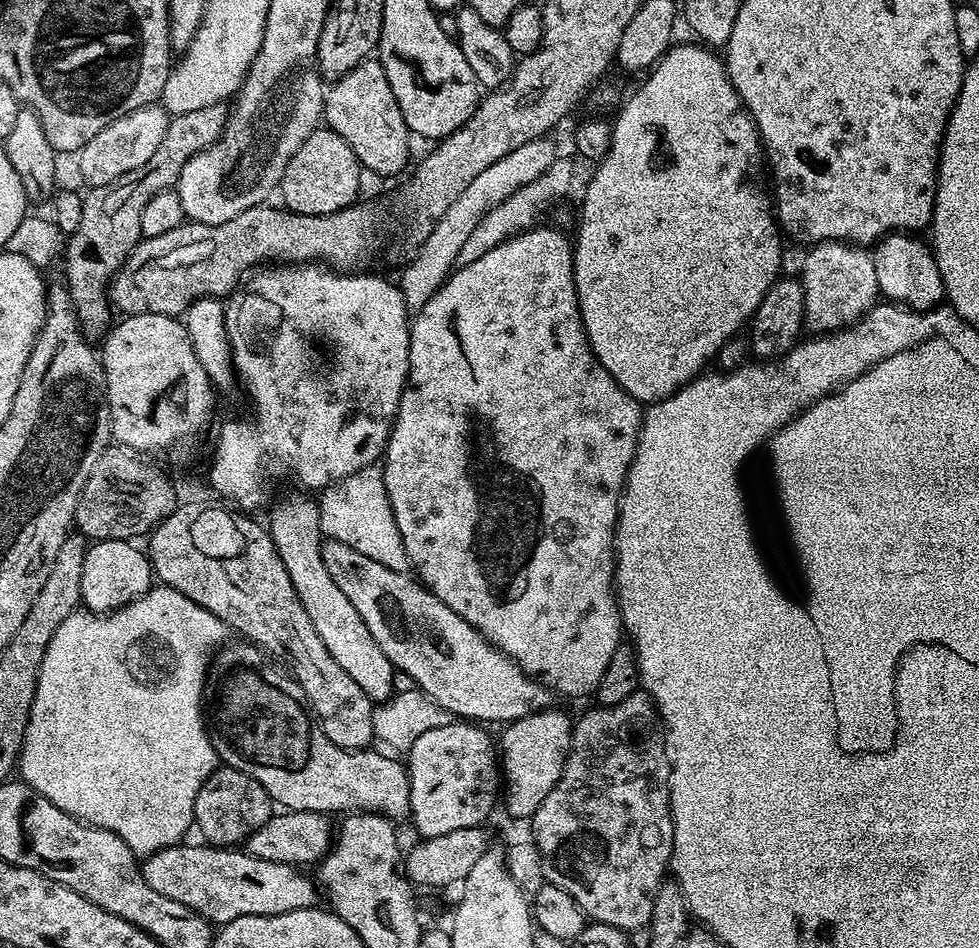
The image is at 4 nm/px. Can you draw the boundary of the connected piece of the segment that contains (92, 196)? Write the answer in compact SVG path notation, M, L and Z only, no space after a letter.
M223 103L202 106L202 110L190 110L190 114L171 117L162 144L142 166L122 174L109 185L89 187L83 193L82 222L78 222L78 230L67 237L68 249L64 252L62 276L67 281L80 330L86 337L103 337L113 323L110 285L116 271L142 239L142 210L146 202L150 202L154 194L167 192L175 185L182 174L182 166L186 166L194 154L206 150L218 139L229 115L229 105Z

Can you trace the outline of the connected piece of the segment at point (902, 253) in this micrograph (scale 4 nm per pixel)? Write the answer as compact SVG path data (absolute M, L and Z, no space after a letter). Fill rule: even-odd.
M893 232L875 245L872 261L878 273L878 286L885 301L899 304L913 312L930 312L945 303L942 274L938 274L938 262L931 247L912 234Z

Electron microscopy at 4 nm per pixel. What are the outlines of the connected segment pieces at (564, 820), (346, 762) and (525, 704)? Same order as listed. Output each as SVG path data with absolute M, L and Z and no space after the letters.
M637 694L626 698L617 704L607 706L592 706L592 709L579 721L575 721L572 729L572 744L565 762L564 772L560 781L550 790L545 801L538 806L530 819L532 825L531 839L536 845L538 854L542 858L542 870L545 881L570 894L574 902L583 910L589 921L615 928L633 930L642 928L652 919L654 898L658 894L660 885L666 879L672 859L672 839L674 826L672 825L672 803L670 802L670 778L672 777L672 764L668 760L668 749L664 747L664 733L659 712L655 703L647 695Z
M229 643L227 646L221 647L210 665L210 687L206 692L206 727L217 757L222 758L227 767L236 768L242 774L254 778L266 790L273 805L289 812L323 812L325 814L333 814L332 812L340 812L339 814L379 812L381 816L387 816L393 822L400 822L403 816L405 819L410 813L410 782L408 781L407 767L401 761L399 764L394 758L396 756L392 754L383 756L380 752L372 752L373 750L351 752L345 748L334 746L334 742L330 742L330 738L326 738L326 734L320 729L320 725L316 723L311 711L306 707L306 690L302 690L298 681L293 680L291 675L285 674L283 671L281 671L282 673L260 672L260 667L263 666L264 660L266 661L265 653L255 644L239 643Z
M339 538L323 541L322 562L326 562L331 580L342 589L342 594L346 594L350 606L354 606L362 622L366 622L366 630L370 630L374 642L382 646L382 654L390 658L393 669L397 673L405 672L417 689L456 718L468 722L493 720L499 726L507 726L514 720L547 709L553 703L553 693L545 684L525 674L507 654L495 648L480 631L470 626L470 622L454 614L446 602L442 602L408 572L390 570L390 566L382 566L382 562L374 562L374 558L358 554L358 550L346 546Z

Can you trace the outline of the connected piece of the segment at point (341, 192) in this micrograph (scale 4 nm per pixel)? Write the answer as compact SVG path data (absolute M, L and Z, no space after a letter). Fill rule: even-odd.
M321 126L315 128L298 146L294 158L286 162L286 170L278 185L283 207L290 212L303 216L329 216L343 208L351 208L357 203L360 192L360 159L354 150L333 128Z

